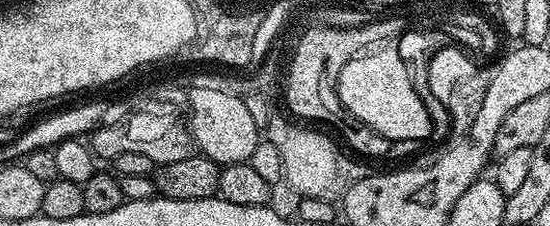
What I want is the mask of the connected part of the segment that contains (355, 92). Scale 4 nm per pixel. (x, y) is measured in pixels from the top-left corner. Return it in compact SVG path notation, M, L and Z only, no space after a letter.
M385 45L380 49L370 50L358 59L353 59L347 65L343 65L343 73L339 73L337 92L342 105L355 118L363 121L368 127L375 129L390 141L396 141L396 139L424 139L425 141L430 138L432 123L429 120L429 114L424 108L424 102L419 93L415 91L409 66L397 52L396 46Z

